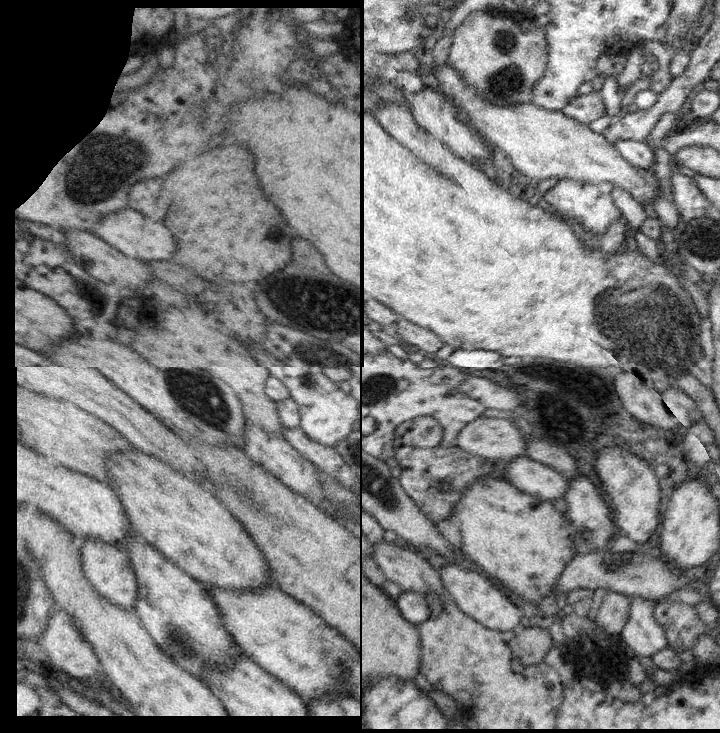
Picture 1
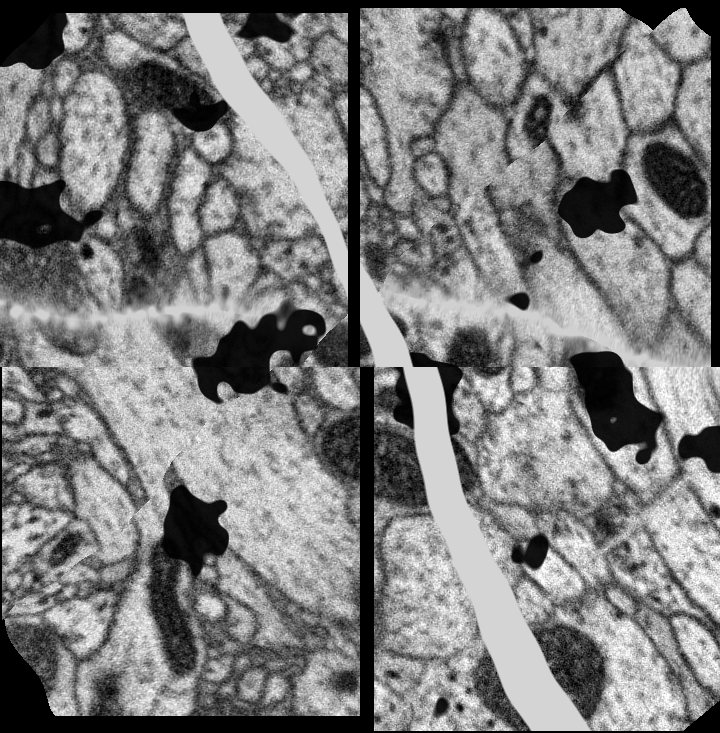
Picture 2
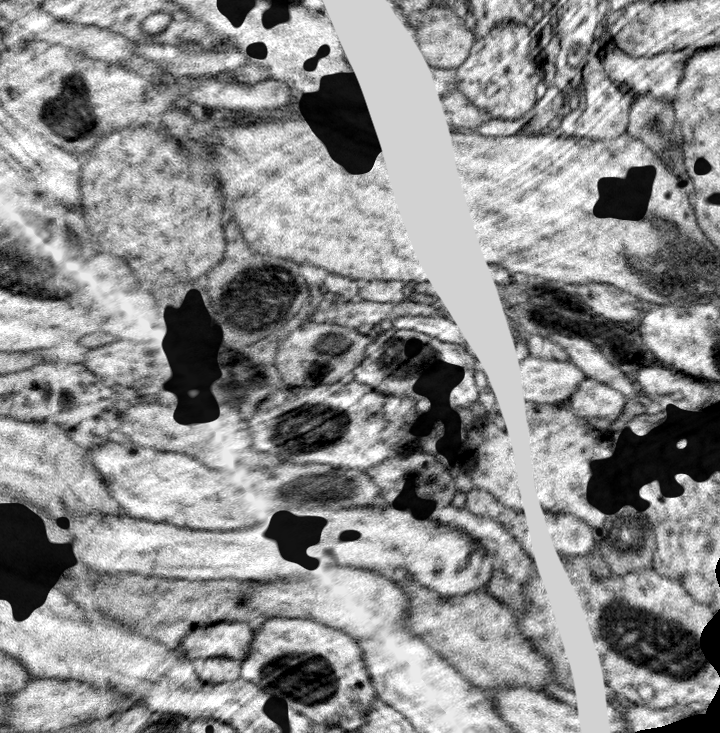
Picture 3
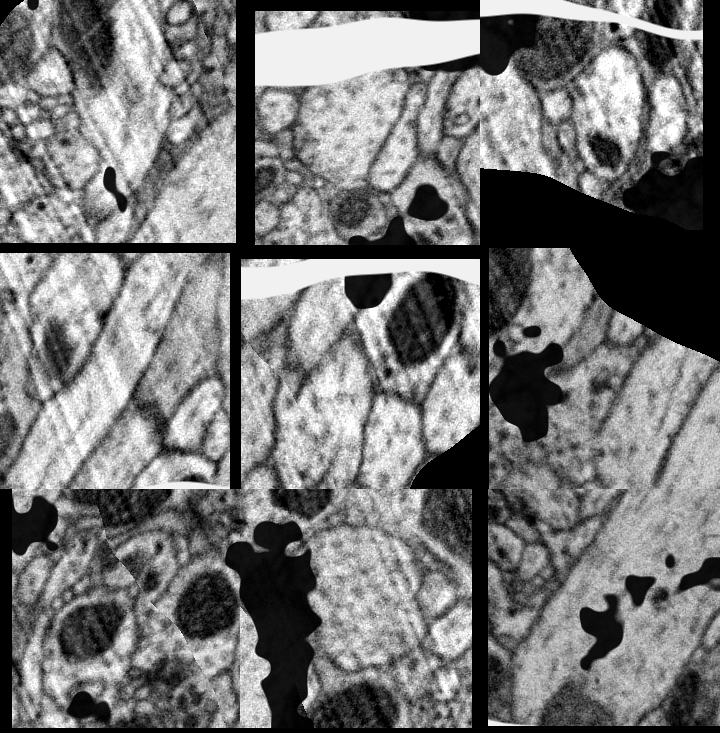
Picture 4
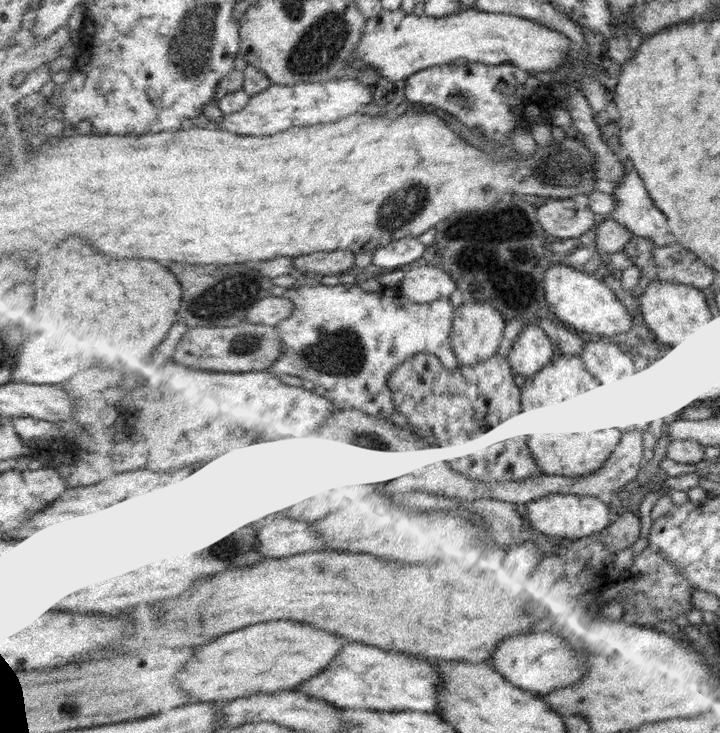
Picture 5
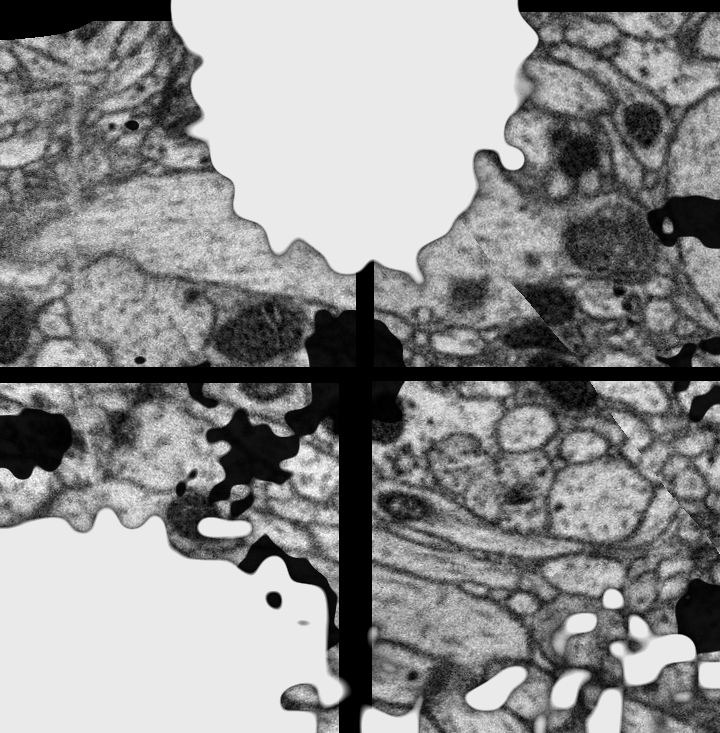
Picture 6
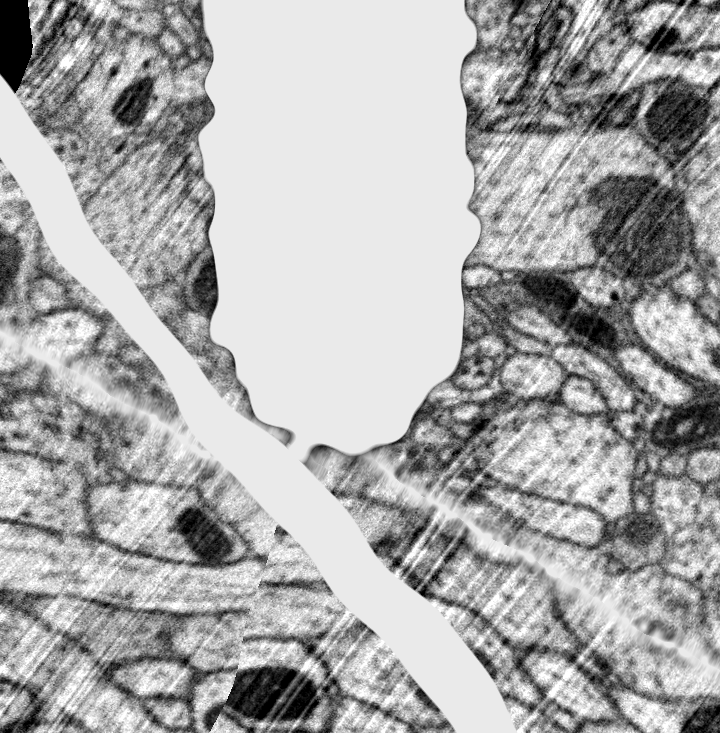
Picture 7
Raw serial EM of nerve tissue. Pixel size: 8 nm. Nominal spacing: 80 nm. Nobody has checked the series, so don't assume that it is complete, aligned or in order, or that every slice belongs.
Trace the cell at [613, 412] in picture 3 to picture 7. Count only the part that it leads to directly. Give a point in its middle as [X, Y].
[581, 395]

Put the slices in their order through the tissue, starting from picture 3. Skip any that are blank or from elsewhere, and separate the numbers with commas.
3, 4, 7, 2, 1, 6, 5

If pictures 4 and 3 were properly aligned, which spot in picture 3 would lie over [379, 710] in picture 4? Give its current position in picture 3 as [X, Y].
[231, 315]

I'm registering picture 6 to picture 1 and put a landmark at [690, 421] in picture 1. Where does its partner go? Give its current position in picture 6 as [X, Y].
[681, 317]

